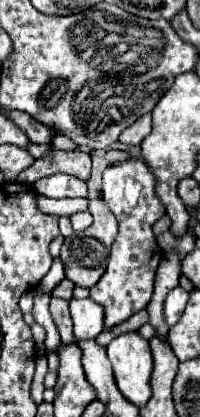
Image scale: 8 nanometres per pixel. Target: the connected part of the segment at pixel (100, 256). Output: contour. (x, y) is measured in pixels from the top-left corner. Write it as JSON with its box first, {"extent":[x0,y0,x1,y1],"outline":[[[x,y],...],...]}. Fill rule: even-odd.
{"extent":[60,200,118,288],"outline":[[[88,200],[88,212],[94,216],[92,226],[64,238],[64,244],[60,250],[60,260],[64,264],[66,278],[72,280],[76,286],[86,286],[86,288],[94,286],[102,278],[102,274],[106,270],[112,242],[114,242],[116,232],[118,232],[118,222],[116,222],[114,214],[104,206],[102,200]]]}

